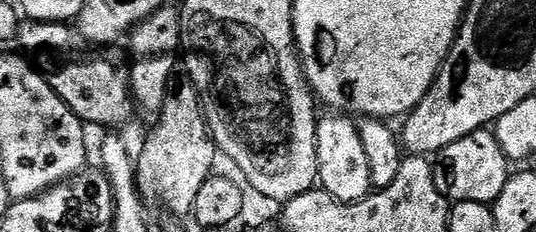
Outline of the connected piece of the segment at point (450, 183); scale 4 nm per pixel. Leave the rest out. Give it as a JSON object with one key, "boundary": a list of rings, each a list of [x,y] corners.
{"boundary":[[[488,129],[477,130],[463,140],[455,140],[439,155],[439,168],[434,169],[433,179],[443,191],[450,203],[455,202],[488,202],[497,201],[503,188],[511,177],[511,163],[497,143],[497,137]]]}

